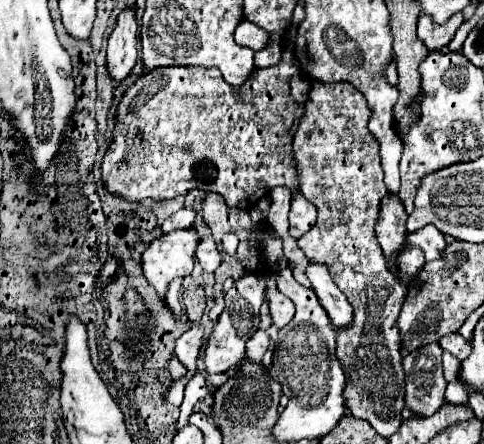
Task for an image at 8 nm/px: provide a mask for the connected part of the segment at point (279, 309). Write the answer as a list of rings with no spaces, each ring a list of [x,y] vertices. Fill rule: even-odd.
[[[265,274],[265,282],[267,282],[265,300],[269,302],[269,310],[271,310],[273,324],[277,328],[283,328],[285,324],[291,322],[291,318],[295,314],[295,306],[293,306],[293,302],[285,294],[281,294],[277,290],[277,282],[275,282],[275,276],[273,274]]]

